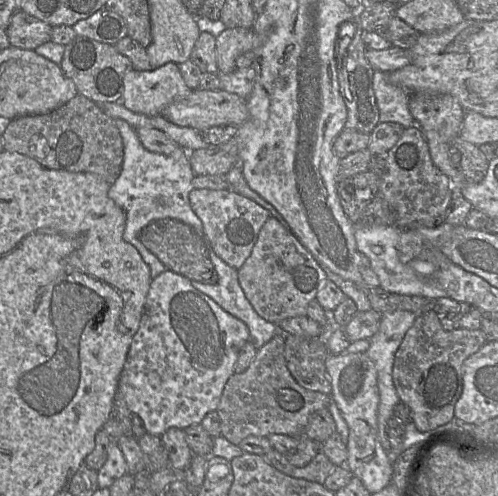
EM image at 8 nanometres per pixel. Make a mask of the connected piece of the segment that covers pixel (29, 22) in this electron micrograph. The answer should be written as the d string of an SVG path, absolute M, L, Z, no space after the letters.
M17 9L6 29L11 46L34 50L51 40L52 26Z

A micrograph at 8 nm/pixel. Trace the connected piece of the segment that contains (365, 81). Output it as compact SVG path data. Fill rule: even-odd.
M357 13L357 19L355 19L355 31L353 33L353 37L351 37L349 41L345 41L345 38L346 38L346 35L345 35L344 40L342 40L342 43L340 43L340 39L336 41L335 56L337 56L337 53L340 51L340 53L344 57L343 66L340 67L340 70L338 71L338 76L337 76L340 94L347 109L347 119L346 119L344 129L357 131L364 134L371 134L374 128L380 122L379 122L379 110L377 107L376 98L373 90L374 69L372 68L372 66L370 65L370 63L366 58L366 47L363 42L363 34L364 34L364 30L360 25L358 13Z

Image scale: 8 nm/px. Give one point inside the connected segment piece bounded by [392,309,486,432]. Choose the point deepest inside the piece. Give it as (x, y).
(427, 373)

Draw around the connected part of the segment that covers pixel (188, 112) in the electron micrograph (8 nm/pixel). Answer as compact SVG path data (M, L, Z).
M192 90L185 98L175 101L164 108L161 115L180 127L189 127L197 131L213 126L240 126L249 118L247 99L224 90Z

